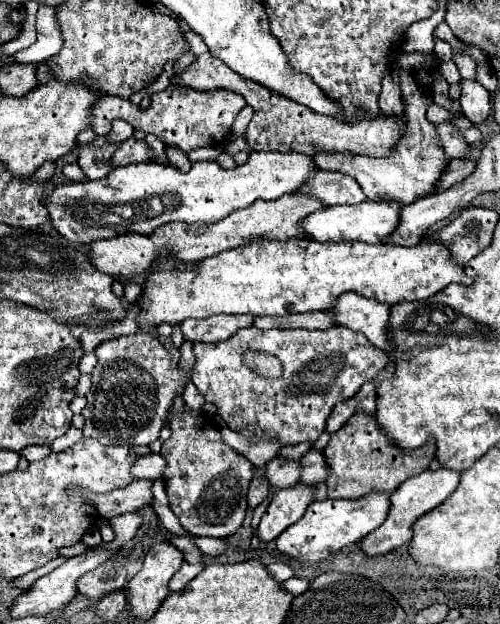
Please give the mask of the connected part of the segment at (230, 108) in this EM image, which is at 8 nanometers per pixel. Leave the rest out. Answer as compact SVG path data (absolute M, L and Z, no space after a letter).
M170 85L168 89L154 93L152 103L146 111L142 111L138 105L130 103L128 99L102 95L92 105L92 121L90 129L96 135L108 135L112 119L124 119L134 129L140 129L144 133L158 135L166 145L178 147L184 153L198 149L198 147L220 147L222 141L228 139L230 127L236 119L236 115L246 105L244 97L228 91L228 89L212 89L212 91L196 91L186 85Z

